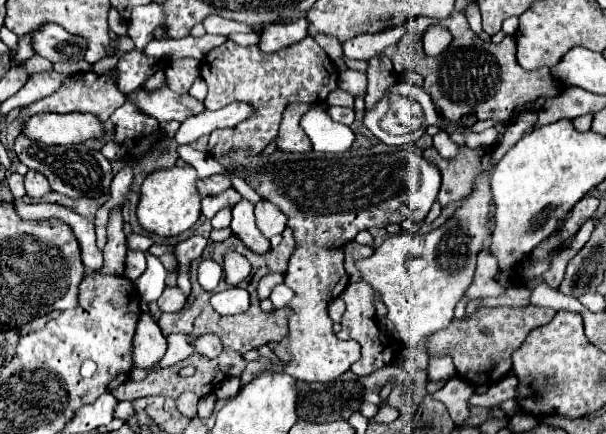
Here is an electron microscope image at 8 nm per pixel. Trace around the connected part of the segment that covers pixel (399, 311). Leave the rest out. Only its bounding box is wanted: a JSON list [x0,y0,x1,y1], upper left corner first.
[356,174,490,346]

